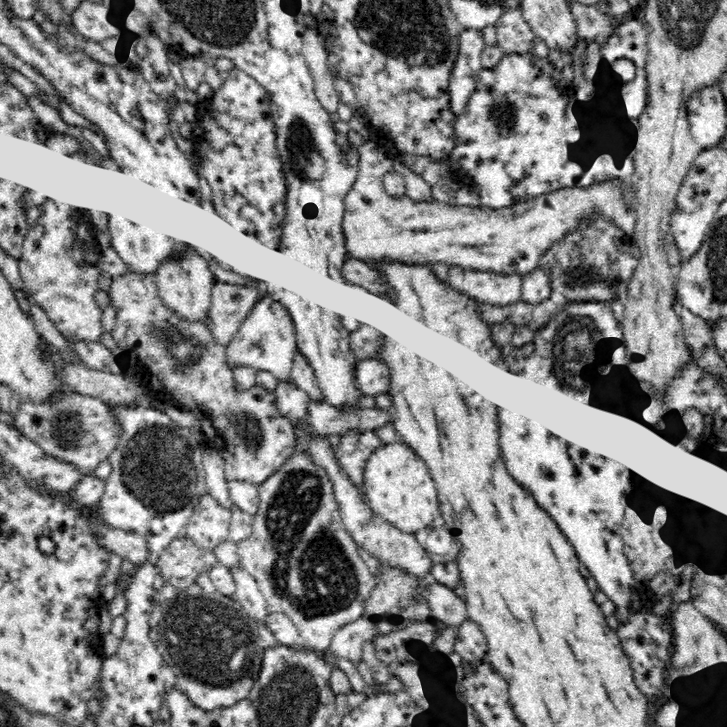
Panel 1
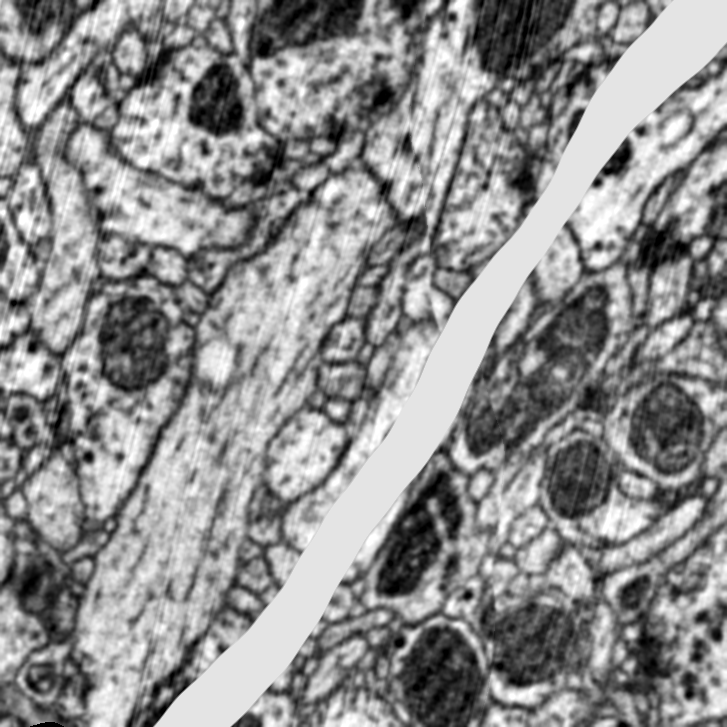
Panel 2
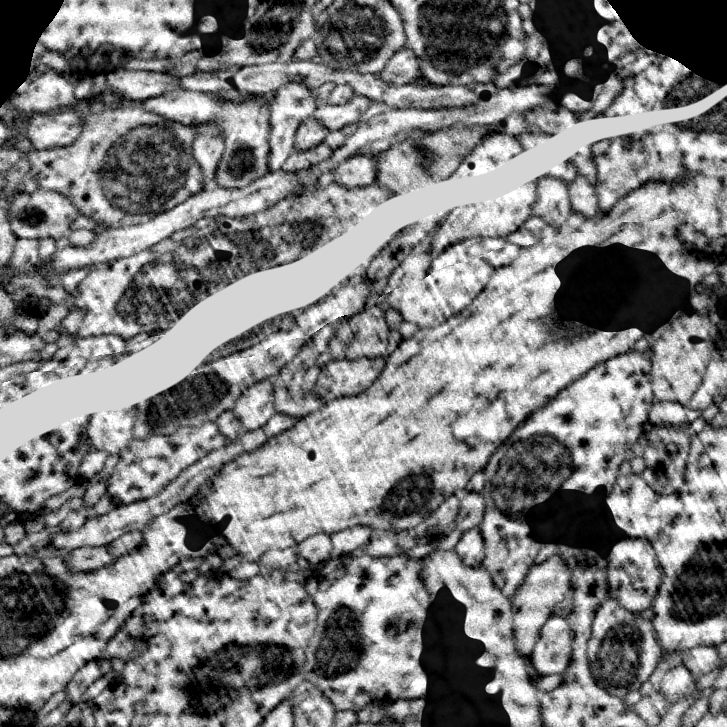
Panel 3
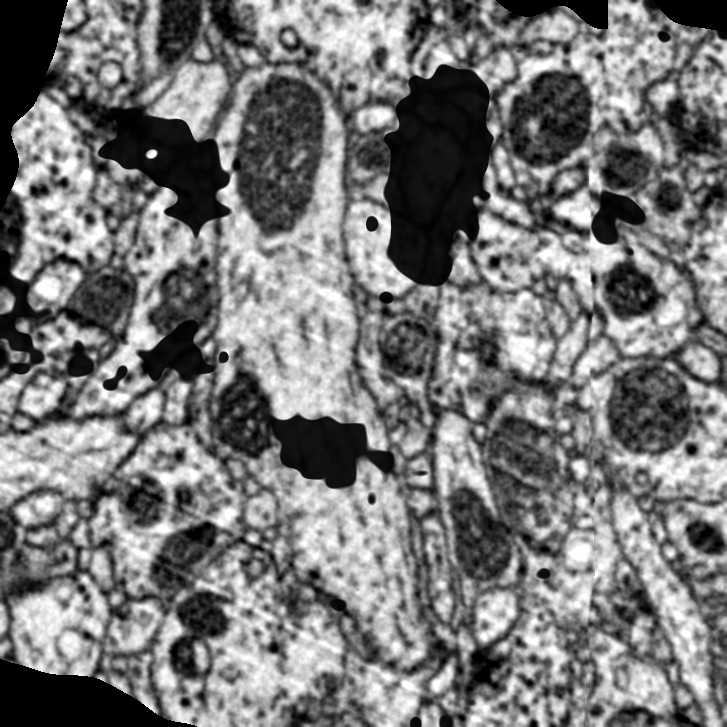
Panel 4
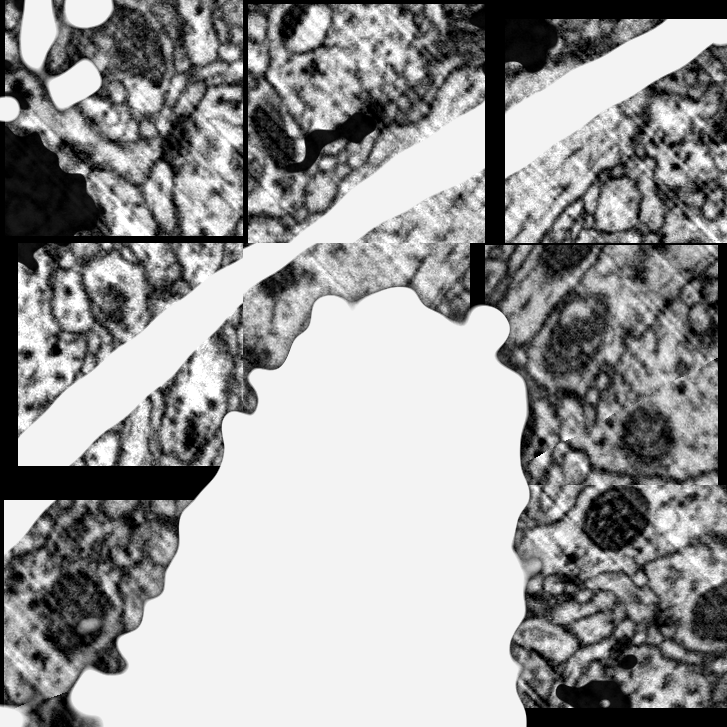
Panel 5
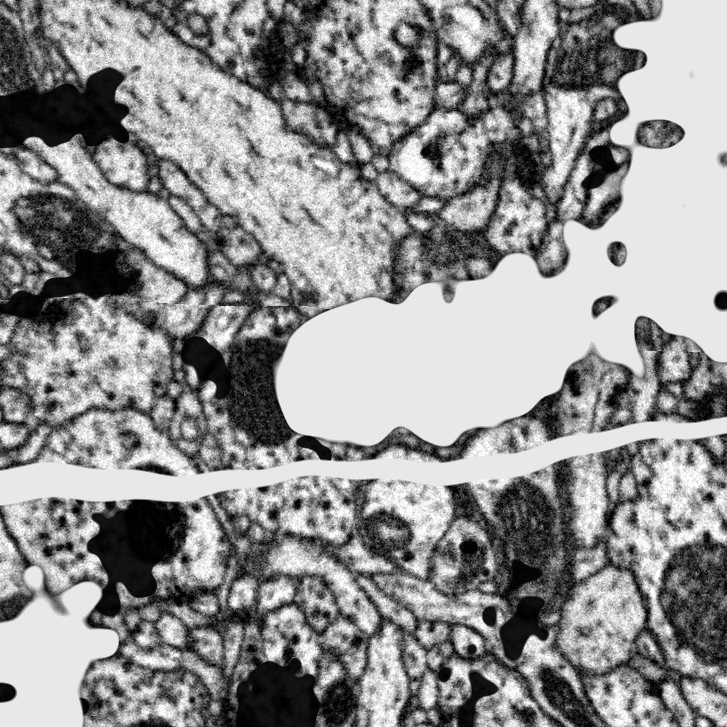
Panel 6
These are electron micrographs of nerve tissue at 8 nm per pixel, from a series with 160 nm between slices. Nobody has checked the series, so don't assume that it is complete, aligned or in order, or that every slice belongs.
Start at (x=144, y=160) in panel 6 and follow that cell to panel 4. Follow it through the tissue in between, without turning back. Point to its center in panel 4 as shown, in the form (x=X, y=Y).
(x=495, y=610)

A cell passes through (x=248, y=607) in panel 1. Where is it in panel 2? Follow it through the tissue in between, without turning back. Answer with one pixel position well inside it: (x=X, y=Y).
(x=501, y=572)

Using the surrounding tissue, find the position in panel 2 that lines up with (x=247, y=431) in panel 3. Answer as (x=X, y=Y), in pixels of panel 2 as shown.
(x=420, y=250)

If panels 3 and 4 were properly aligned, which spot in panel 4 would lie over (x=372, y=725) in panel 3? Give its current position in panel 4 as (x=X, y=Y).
(x=83, y=585)

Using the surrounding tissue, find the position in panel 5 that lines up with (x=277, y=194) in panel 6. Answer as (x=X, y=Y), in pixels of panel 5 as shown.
(x=464, y=230)

